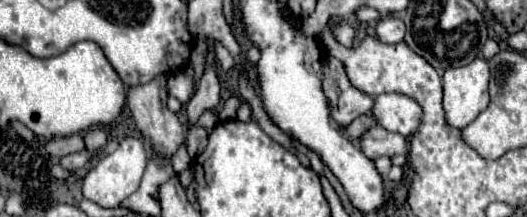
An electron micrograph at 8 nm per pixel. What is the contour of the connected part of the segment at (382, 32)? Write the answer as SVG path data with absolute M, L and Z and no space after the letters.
M386 17L380 19L380 23L376 25L376 35L382 43L400 43L404 41L406 25L398 17Z

